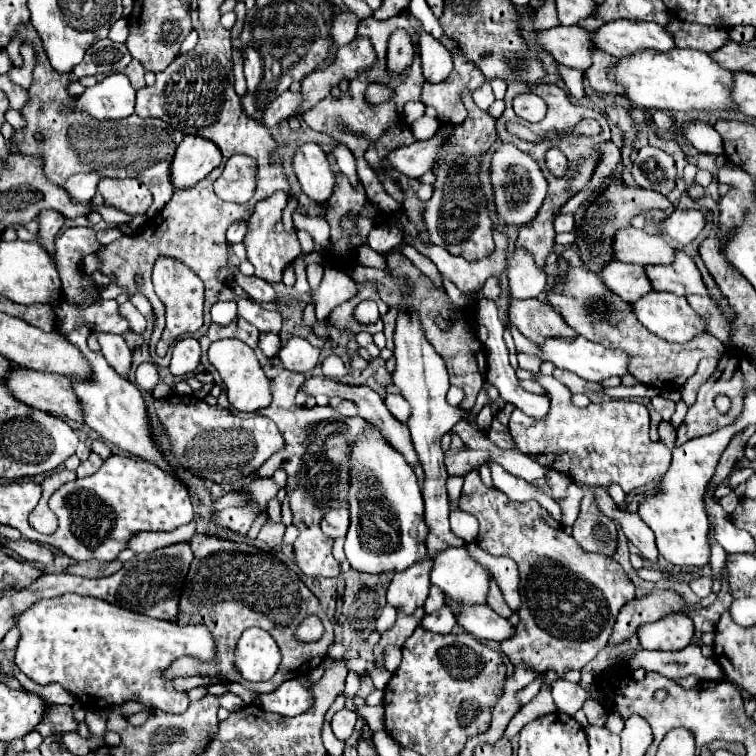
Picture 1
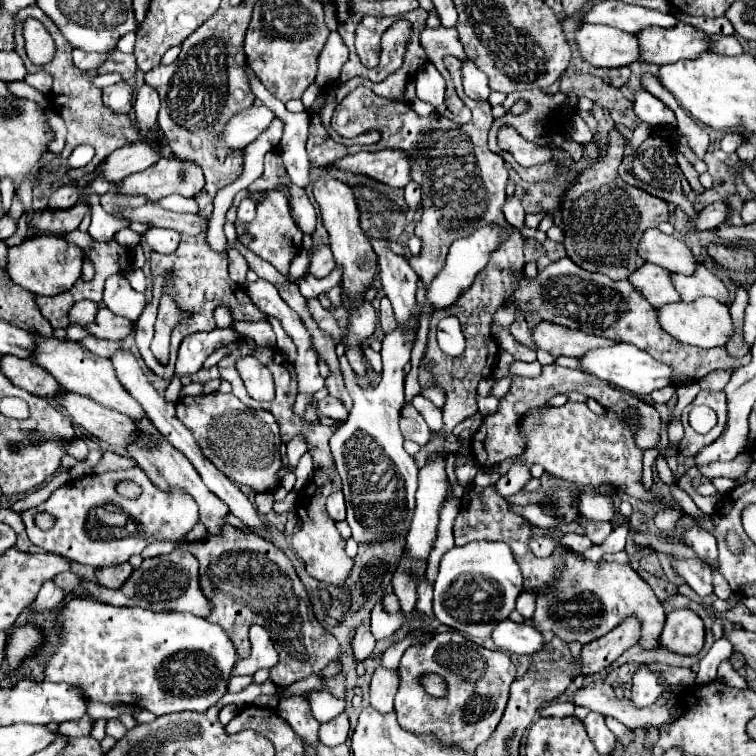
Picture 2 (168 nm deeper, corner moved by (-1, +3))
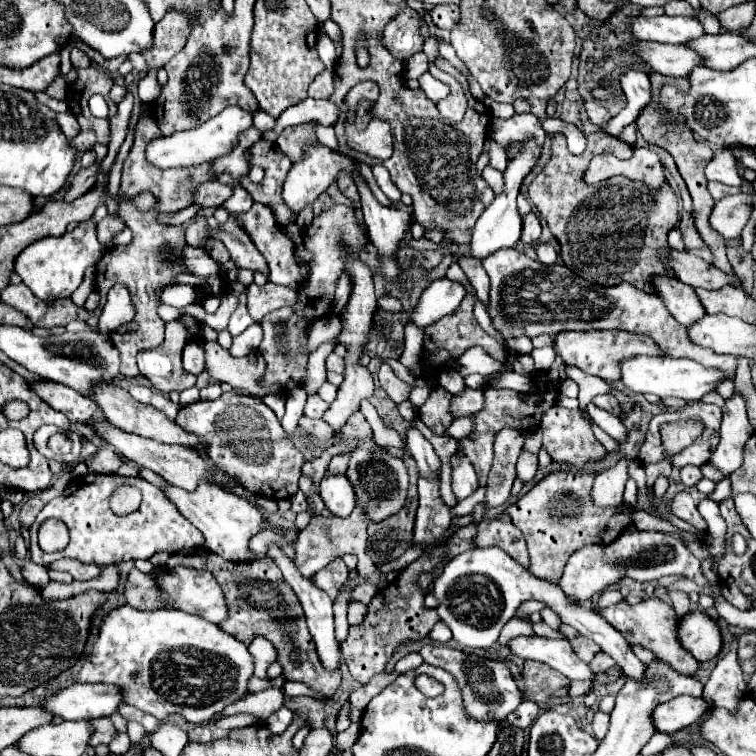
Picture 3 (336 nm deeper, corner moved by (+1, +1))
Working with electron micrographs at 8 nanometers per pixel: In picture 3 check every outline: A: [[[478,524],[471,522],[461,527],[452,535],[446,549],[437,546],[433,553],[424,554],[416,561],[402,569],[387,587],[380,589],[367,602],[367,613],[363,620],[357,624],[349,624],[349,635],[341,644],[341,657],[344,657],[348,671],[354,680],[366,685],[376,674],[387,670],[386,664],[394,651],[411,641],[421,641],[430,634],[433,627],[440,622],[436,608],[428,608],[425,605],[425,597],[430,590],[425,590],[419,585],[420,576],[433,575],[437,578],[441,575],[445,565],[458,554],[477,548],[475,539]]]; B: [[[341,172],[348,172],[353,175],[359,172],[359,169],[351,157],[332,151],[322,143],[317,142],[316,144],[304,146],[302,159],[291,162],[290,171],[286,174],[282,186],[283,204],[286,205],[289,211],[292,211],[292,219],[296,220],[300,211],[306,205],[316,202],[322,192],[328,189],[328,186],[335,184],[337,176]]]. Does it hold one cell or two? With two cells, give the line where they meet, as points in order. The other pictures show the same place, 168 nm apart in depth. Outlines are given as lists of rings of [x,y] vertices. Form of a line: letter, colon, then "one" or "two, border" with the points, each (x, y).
A: one
B: one

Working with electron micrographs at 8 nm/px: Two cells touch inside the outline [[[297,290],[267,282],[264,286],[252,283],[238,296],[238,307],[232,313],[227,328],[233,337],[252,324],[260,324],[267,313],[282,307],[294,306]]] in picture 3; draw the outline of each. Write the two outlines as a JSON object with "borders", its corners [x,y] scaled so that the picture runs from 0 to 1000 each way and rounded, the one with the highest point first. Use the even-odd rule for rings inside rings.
{"borders":[[[[353,373],[349,378],[333,374],[325,380],[327,410],[336,423],[336,429],[344,429],[353,414],[373,406],[389,405],[393,384],[385,380],[368,378]]],[[[323,384],[317,392],[315,392],[315,406],[312,406],[304,419],[300,437],[308,446],[312,446],[333,429],[336,429],[336,423],[331,419],[327,410],[327,384]]]]}

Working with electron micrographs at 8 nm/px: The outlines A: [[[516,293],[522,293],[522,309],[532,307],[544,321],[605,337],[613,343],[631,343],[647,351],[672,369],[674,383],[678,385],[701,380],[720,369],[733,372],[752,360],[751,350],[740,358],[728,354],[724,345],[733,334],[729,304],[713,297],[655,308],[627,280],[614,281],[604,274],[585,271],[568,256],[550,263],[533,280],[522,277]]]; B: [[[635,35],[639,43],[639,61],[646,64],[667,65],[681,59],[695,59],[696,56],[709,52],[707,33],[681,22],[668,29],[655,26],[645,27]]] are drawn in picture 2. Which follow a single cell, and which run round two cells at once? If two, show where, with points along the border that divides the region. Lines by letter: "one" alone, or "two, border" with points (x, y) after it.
A: two, border (655, 308), (656, 322), (673, 338), (686, 344), (706, 348), (723, 346)
B: one

